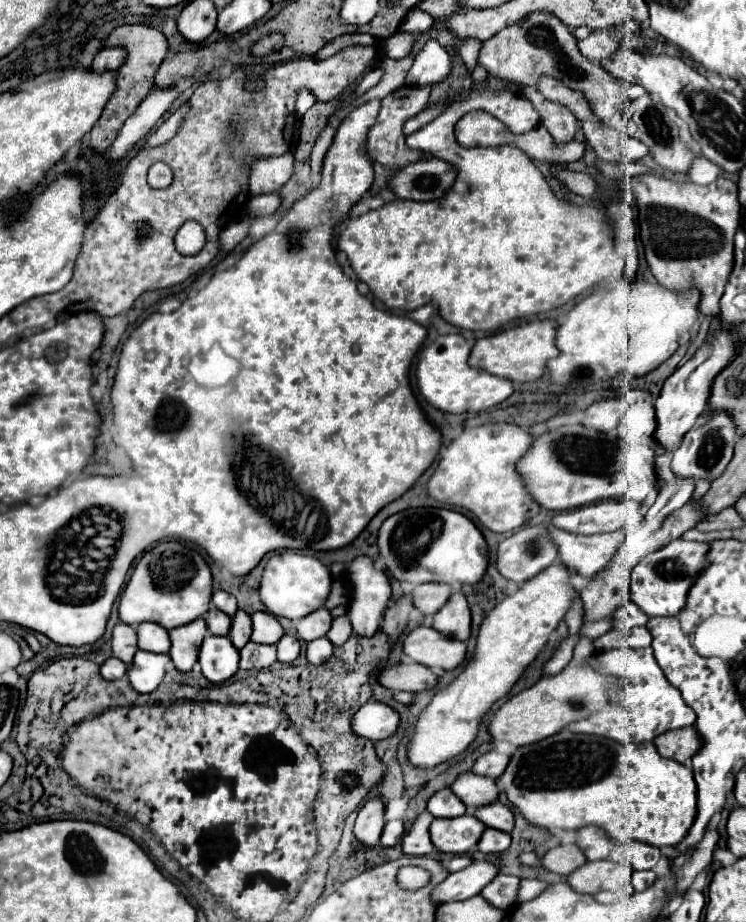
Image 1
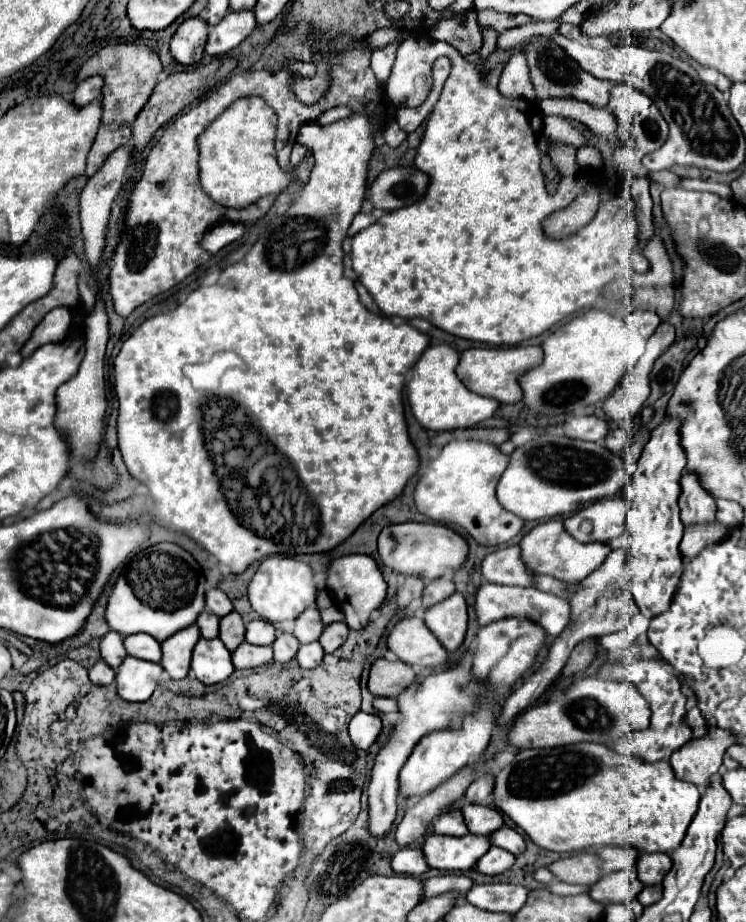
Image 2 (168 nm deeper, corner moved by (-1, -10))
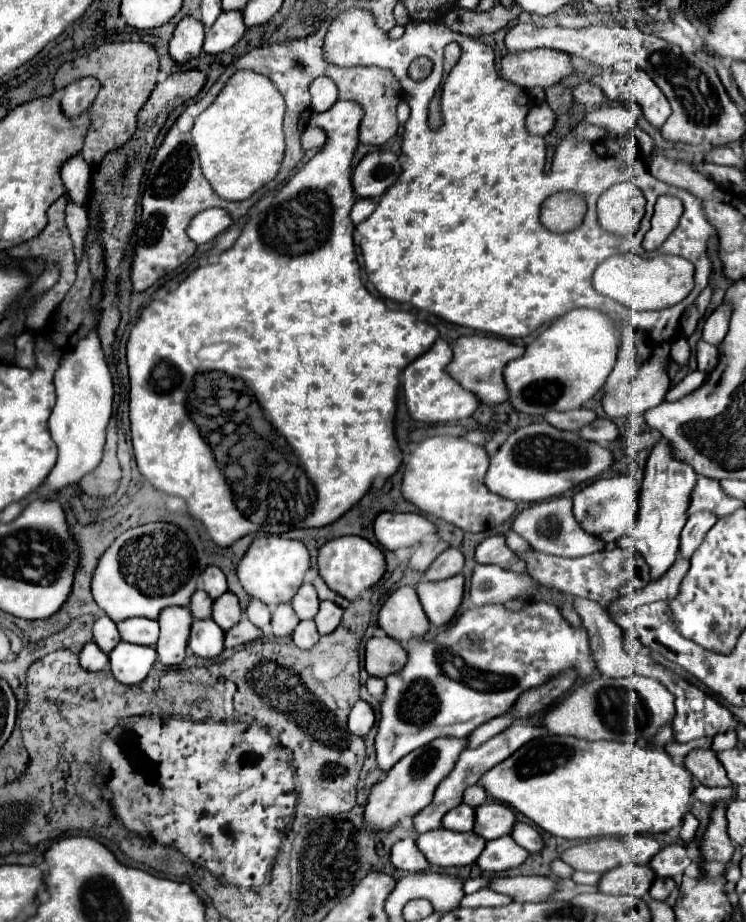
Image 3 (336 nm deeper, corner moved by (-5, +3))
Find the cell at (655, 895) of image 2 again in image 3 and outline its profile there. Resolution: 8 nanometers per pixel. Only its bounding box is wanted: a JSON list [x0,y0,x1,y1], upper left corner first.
[648,878,676,900]

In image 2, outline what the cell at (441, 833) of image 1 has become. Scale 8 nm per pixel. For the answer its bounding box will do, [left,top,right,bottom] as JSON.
[422,835,490,871]

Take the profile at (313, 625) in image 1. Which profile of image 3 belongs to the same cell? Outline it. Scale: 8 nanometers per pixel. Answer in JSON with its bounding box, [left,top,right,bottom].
[292,582,320,620]

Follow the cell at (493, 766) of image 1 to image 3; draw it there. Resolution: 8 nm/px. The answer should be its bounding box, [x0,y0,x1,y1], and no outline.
[464,784,486,808]

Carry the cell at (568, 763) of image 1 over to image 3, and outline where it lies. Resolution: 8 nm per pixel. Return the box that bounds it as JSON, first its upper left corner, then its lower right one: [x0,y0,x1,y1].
[480,736,694,840]

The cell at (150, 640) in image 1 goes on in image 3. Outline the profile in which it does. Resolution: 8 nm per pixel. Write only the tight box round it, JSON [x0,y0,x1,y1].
[118,618,158,646]

